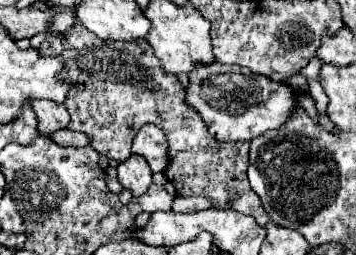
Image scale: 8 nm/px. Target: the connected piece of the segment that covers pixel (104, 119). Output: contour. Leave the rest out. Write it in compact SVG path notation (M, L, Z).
M75 18L75 24L65 32L65 34L53 34L47 36L41 46L39 46L41 56L61 56L65 64L71 68L77 66L75 72L65 72L61 78L65 82L73 82L73 90L69 90L69 98L65 98L65 108L71 116L69 130L83 132L89 136L89 146L93 146L99 154L105 154L109 160L123 162L125 158L131 156L131 140L137 134L137 130L151 122L157 128L161 128L167 134L167 142L171 144L169 154L171 154L171 166L165 170L167 180L175 186L177 196L205 196L213 202L213 208L229 208L241 214L249 214L255 218L259 226L265 226L269 222L269 216L265 214L261 200L257 194L251 190L249 180L247 180L247 166L249 166L249 142L239 142L239 144L223 144L215 140L209 132L201 116L191 110L185 104L185 90L181 82L177 80L175 74L169 74L161 68L159 60L155 58L153 50L149 48L147 40L141 42L101 42L95 34L89 34L85 26L81 26Z

